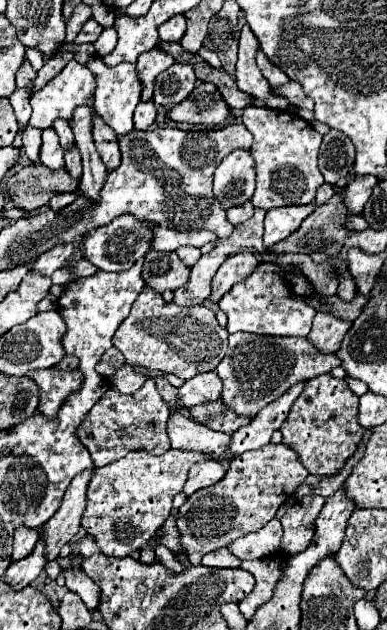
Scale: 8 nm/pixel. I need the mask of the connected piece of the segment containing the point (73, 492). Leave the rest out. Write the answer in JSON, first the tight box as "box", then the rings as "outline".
{"box":[40,467,96,561],"outline":[[[96,467],[86,469],[72,479],[70,487],[66,489],[60,509],[48,523],[42,525],[40,535],[46,539],[46,551],[48,551],[50,561],[58,557],[62,545],[66,545],[80,529],[80,519],[86,509],[86,489],[94,471]]]}

